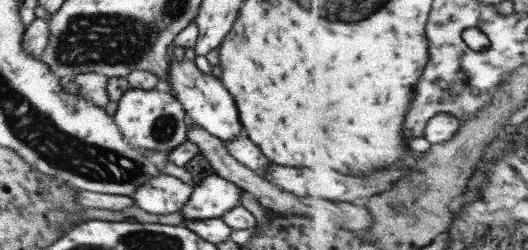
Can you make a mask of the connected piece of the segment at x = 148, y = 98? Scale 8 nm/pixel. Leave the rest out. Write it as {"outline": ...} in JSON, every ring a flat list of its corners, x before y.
{"outline":[[132,87,119,97,112,118,121,136,133,147,165,152,186,140,183,116,184,110,179,101,163,88,139,90]]}

